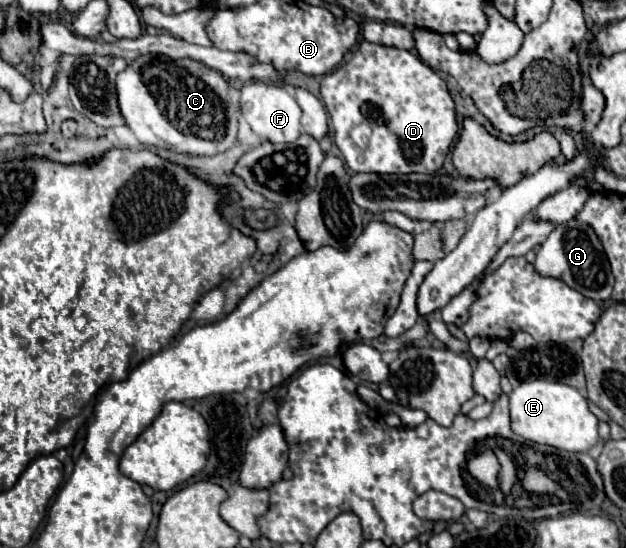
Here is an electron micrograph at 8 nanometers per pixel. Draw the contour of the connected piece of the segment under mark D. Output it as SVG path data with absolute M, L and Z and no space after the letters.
M362 40L348 62L322 78L320 94L332 118L336 146L344 154L344 160L352 172L432 174L442 168L448 148L458 130L454 100L450 98L444 80L412 50L400 50Z

